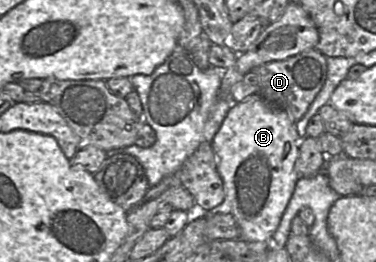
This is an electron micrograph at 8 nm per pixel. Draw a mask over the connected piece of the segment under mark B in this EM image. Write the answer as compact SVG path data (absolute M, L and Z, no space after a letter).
M258 93L243 101L232 103L212 147L217 158L217 169L222 178L227 212L231 212L241 229L241 238L248 242L271 243L299 179L296 162L300 137L295 121L288 113L265 101Z

